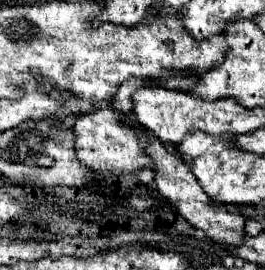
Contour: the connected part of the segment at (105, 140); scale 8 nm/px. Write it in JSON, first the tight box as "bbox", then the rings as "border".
{"bbox":[73,106,151,174],"border":[[[111,106],[93,110],[89,114],[83,114],[73,126],[73,134],[75,134],[75,152],[77,158],[81,160],[81,164],[85,164],[91,170],[99,170],[99,172],[115,172],[115,174],[131,174],[137,172],[143,166],[151,166],[151,158],[145,154],[145,150],[139,146],[141,134],[143,130],[125,130],[125,126],[121,126],[121,122],[117,122],[117,118],[121,118],[121,112],[113,110]]]}

